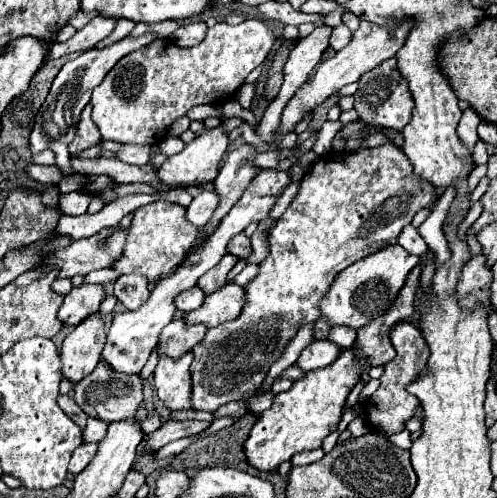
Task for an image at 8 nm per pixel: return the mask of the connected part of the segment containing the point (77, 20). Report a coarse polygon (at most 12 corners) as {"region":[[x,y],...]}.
{"region":[[79,12],[69,20],[69,24],[79,30],[97,12]]}

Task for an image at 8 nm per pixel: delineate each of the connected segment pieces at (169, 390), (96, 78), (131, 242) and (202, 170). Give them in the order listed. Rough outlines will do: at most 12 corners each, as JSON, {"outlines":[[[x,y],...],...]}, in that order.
{"outlines":[[[193,352],[159,356],[157,396],[169,410],[191,408]],[[155,34],[79,54],[59,70],[31,152],[51,148],[69,166],[69,142],[93,88],[119,58]],[[137,208],[115,268],[155,284],[185,260],[199,230],[187,208]],[[221,126],[203,130],[157,170],[165,186],[213,182],[227,150]]]}

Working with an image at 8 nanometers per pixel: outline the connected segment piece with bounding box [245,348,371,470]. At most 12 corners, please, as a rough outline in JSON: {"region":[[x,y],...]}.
{"region":[[355,348],[277,394],[245,444],[275,470],[337,430],[369,370]]}

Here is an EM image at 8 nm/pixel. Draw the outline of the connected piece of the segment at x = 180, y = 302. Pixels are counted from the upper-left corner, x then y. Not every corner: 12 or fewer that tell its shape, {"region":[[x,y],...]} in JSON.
{"region":[[189,288],[175,298],[181,312],[199,308],[205,300],[201,288]]}

